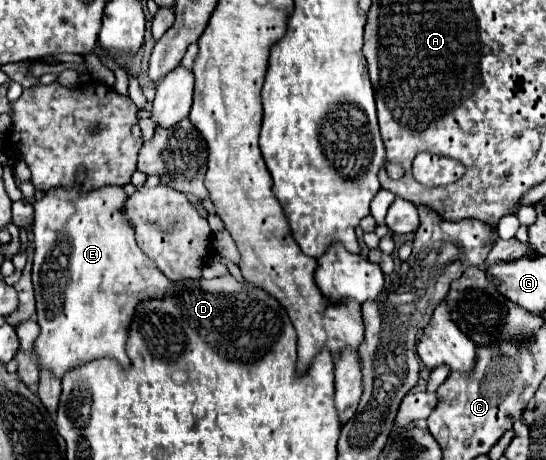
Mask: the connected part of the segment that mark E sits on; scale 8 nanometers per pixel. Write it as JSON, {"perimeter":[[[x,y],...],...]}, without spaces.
{"perimeter":[[[109,186],[109,188],[97,188],[93,192],[77,192],[77,188],[51,188],[45,192],[45,196],[41,200],[35,202],[35,222],[33,222],[33,246],[35,246],[35,256],[33,256],[33,288],[35,288],[35,298],[37,298],[37,322],[39,322],[39,336],[35,340],[35,352],[39,356],[39,364],[47,370],[51,370],[57,378],[63,378],[65,372],[73,370],[75,366],[89,362],[93,358],[113,358],[117,360],[123,368],[129,368],[131,362],[125,354],[125,342],[127,342],[127,328],[131,324],[131,316],[135,306],[145,300],[145,298],[157,298],[163,296],[173,284],[171,280],[157,268],[157,264],[153,264],[153,260],[149,260],[141,248],[135,242],[135,232],[133,232],[133,224],[129,224],[129,220],[125,220],[125,200],[127,194],[121,186]]]}

